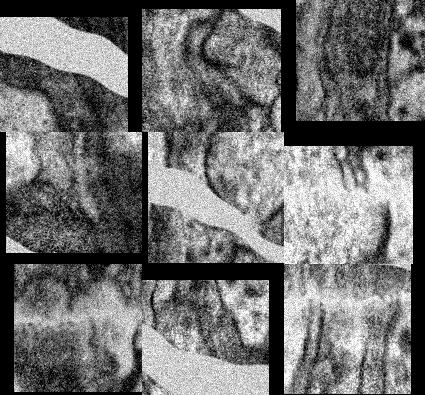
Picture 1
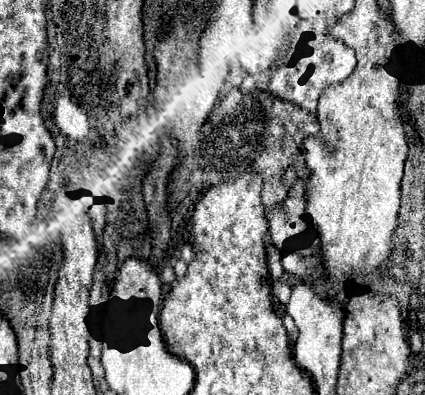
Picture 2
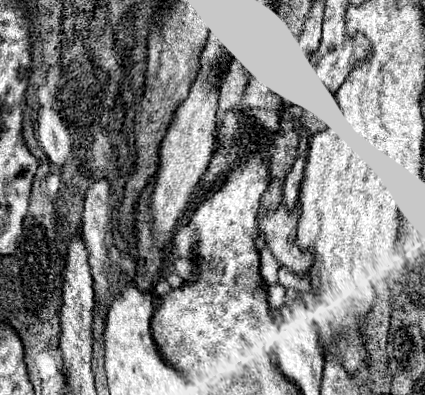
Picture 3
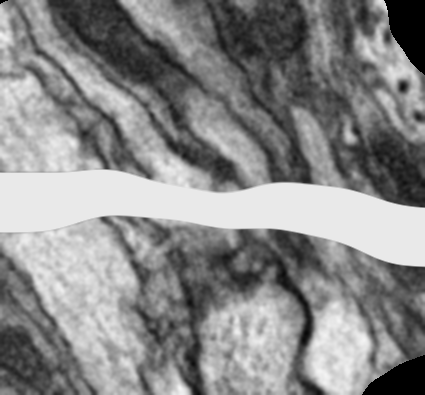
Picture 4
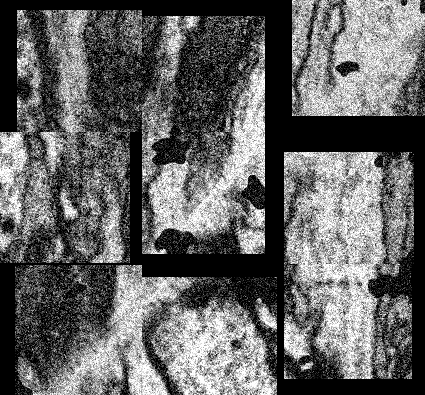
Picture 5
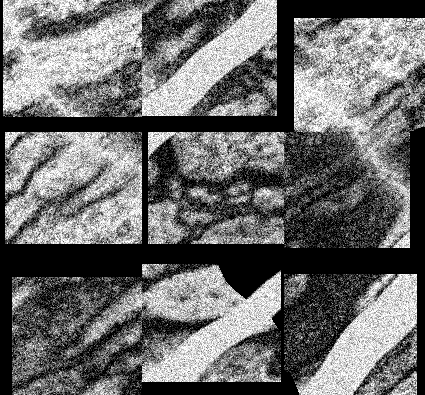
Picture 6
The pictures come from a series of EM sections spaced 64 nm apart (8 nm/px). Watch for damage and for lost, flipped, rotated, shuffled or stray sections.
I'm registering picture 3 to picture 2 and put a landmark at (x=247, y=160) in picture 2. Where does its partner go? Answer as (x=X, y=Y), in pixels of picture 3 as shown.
(x=249, y=162)

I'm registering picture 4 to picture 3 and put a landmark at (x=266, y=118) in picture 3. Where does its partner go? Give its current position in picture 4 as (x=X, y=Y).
(x=125, y=123)

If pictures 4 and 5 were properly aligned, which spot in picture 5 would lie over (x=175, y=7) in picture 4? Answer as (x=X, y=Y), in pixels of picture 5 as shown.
(x=160, y=26)

